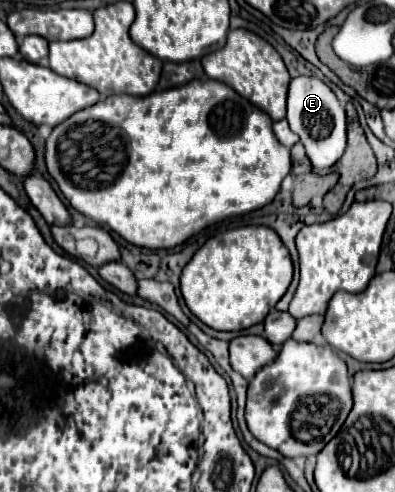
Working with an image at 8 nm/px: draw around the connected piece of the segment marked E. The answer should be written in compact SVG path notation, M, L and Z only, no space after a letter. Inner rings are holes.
M314 76L292 78L288 90L288 114L286 120L290 130L300 136L300 142L306 148L306 154L314 168L330 168L346 148L346 114L340 106L336 94Z

